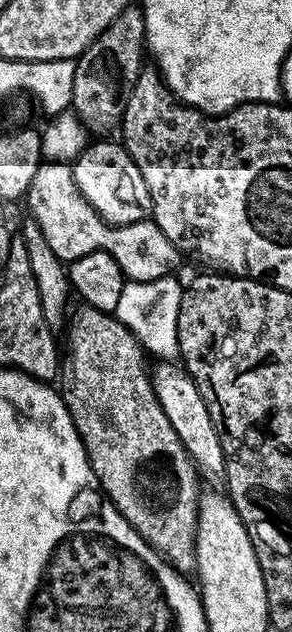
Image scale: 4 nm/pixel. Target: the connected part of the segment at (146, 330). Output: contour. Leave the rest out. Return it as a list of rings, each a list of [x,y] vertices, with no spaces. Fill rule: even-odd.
[[[169,275],[150,281],[127,280],[114,314],[140,340],[141,346],[151,356],[153,353],[156,359],[176,359],[180,357],[178,307],[181,303],[184,287],[174,278],[175,276]]]

